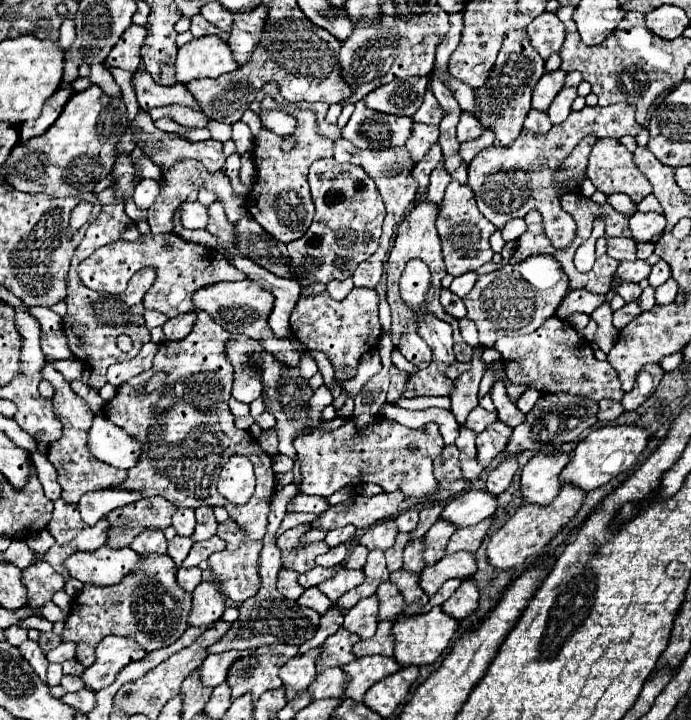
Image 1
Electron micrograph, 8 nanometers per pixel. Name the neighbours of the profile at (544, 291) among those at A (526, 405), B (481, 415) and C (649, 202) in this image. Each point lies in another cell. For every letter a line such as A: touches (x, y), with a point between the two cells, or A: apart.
A: apart
B: apart
C: apart

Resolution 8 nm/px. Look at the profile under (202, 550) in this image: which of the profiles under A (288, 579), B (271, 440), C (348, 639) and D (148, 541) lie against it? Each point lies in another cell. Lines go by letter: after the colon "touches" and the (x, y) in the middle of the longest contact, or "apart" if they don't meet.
A: apart
B: apart
C: apart
D: apart

